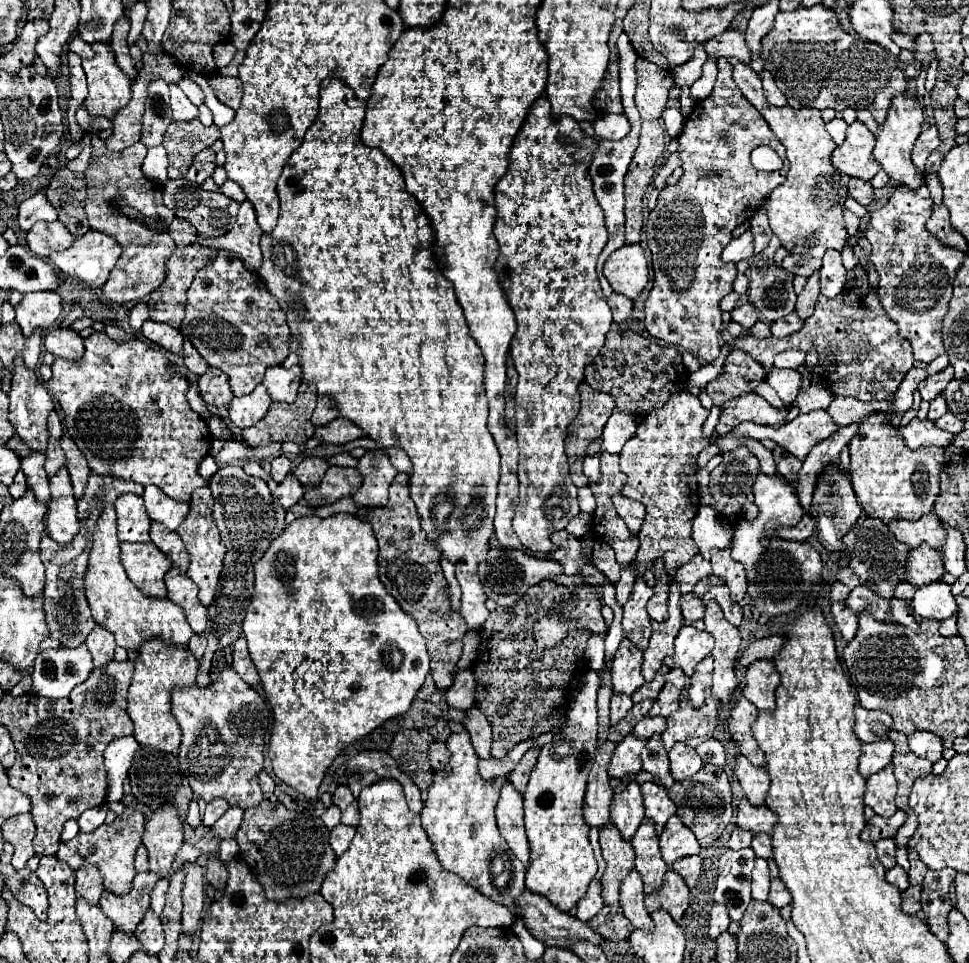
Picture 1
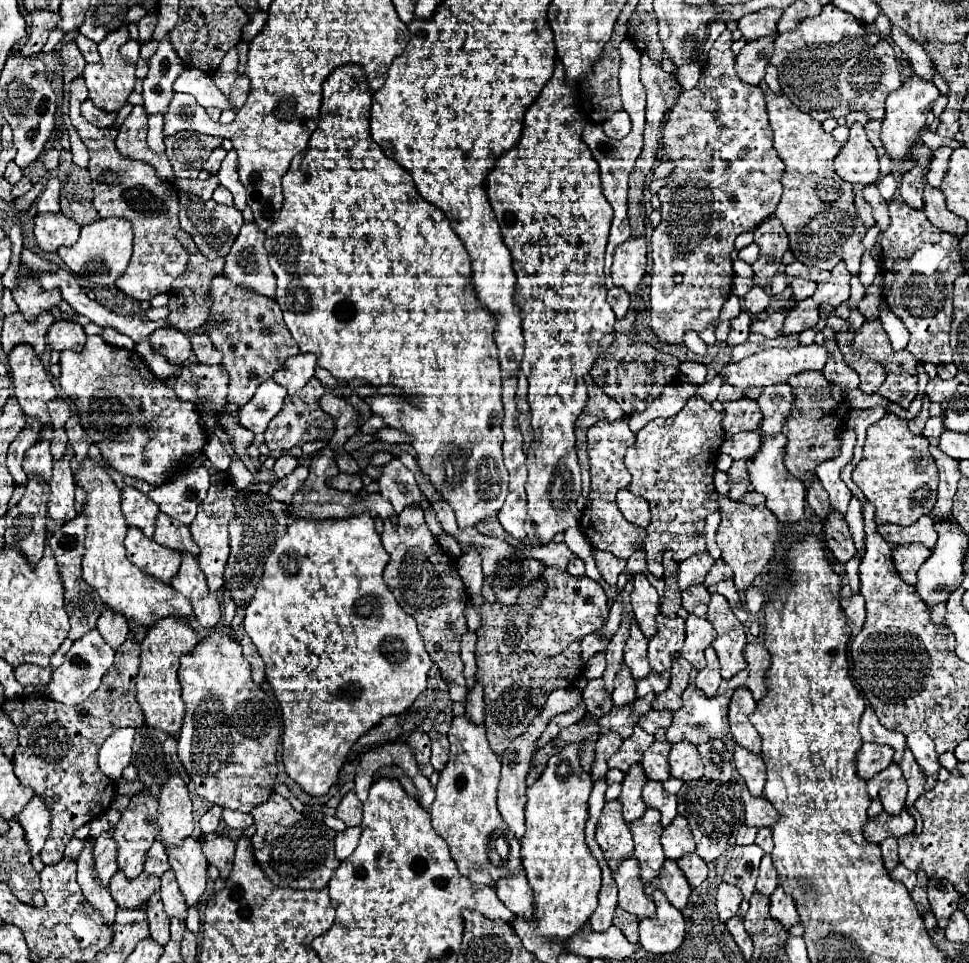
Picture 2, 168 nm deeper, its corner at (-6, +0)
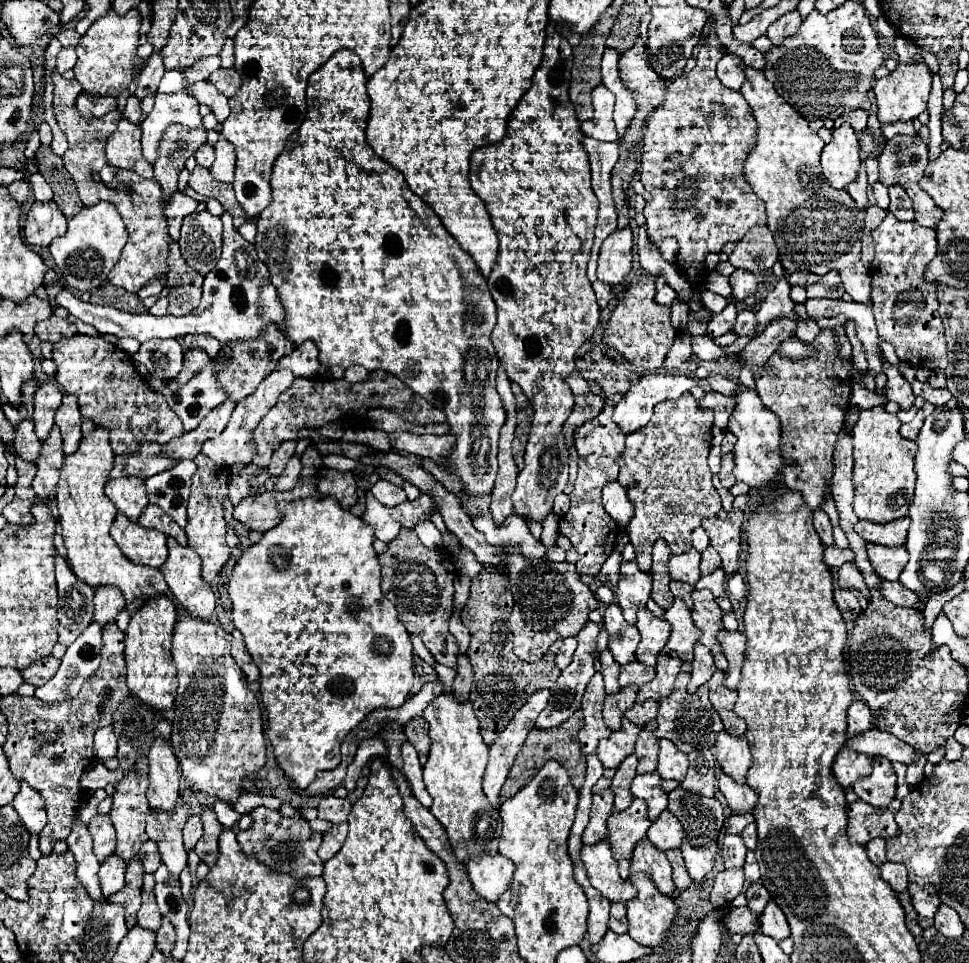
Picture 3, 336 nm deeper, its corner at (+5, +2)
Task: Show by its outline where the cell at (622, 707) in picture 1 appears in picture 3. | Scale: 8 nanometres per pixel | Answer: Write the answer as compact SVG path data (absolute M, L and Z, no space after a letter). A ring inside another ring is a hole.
M605 649L605 651L599 655L599 659L601 659L601 663L603 663L601 673L603 673L603 677L605 677L605 691L607 691L607 693L617 693L617 691L619 691L617 679L619 679L619 669L621 669L621 665L613 661L613 655L611 655L609 649Z

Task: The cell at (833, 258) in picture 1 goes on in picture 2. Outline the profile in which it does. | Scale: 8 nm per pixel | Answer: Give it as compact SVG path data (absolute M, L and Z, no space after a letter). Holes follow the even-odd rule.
M840 261L834 271L832 271L832 277L824 283L818 283L818 289L816 293L812 295L812 299L822 305L832 305L832 307L838 307L840 303L848 301L850 297L850 273L846 269L846 263Z

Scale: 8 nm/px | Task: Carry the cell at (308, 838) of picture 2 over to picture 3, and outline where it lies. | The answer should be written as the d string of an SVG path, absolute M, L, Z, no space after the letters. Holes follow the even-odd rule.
M263 805L255 807L251 813L251 827L247 831L239 831L237 833L237 841L241 845L241 849L257 859L259 863L263 863L265 867L269 867L271 871L279 871L279 873L289 873L293 877L317 877L323 873L325 863L319 859L317 849L321 845L321 833L313 831L309 827L309 823L301 817L283 817L279 811L267 809Z

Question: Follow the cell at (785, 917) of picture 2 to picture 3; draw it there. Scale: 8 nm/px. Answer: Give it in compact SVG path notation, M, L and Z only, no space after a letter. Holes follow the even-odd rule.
M771 899L761 915L761 933L773 937L775 941L781 941L785 937L789 937L789 925L787 919L783 917L783 911L779 909L779 905L775 905L775 901Z

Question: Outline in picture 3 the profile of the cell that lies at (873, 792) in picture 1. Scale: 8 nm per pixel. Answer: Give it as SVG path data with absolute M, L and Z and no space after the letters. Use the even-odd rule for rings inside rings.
M875 757L873 773L869 777L855 781L853 785L857 797L869 805L875 805L877 809L887 809L887 805L895 799L895 789L897 789L895 771L891 767L891 761L883 757Z

